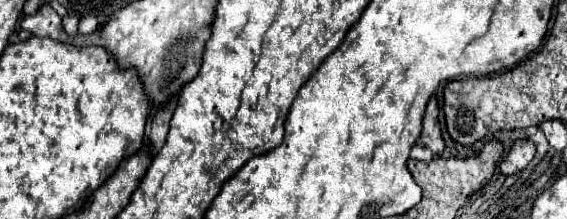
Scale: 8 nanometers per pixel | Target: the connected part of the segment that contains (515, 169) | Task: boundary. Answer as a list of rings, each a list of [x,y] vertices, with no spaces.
[[[526,138],[526,140],[516,140],[510,148],[510,152],[502,158],[500,162],[500,172],[504,176],[510,176],[510,174],[518,174],[522,172],[528,162],[534,158],[536,154],[536,146]]]

